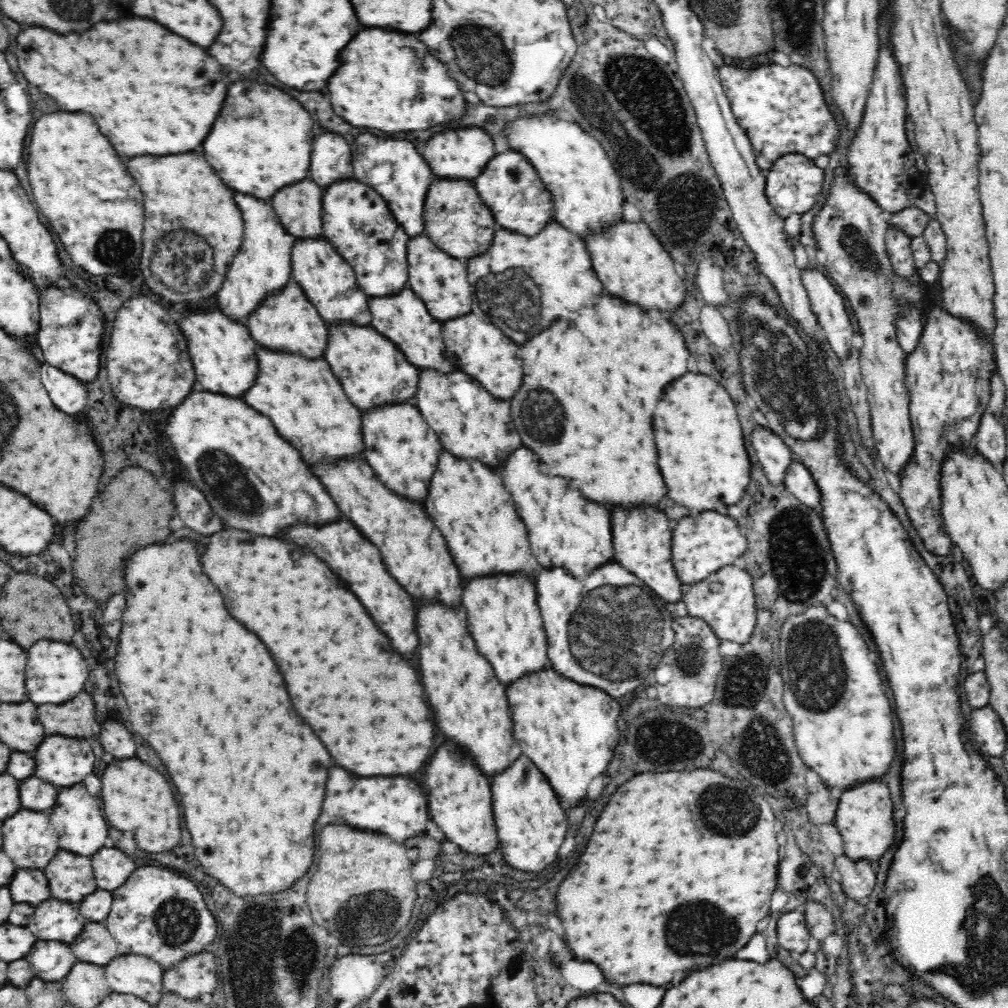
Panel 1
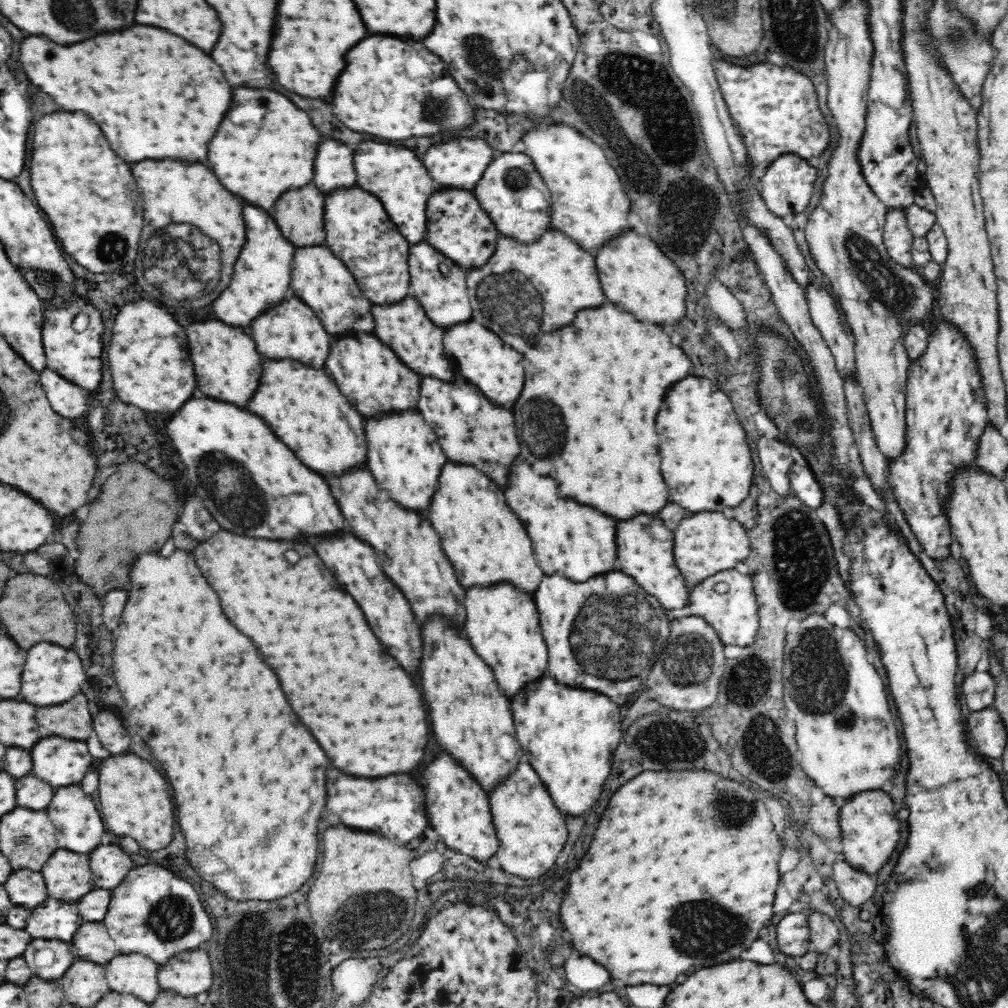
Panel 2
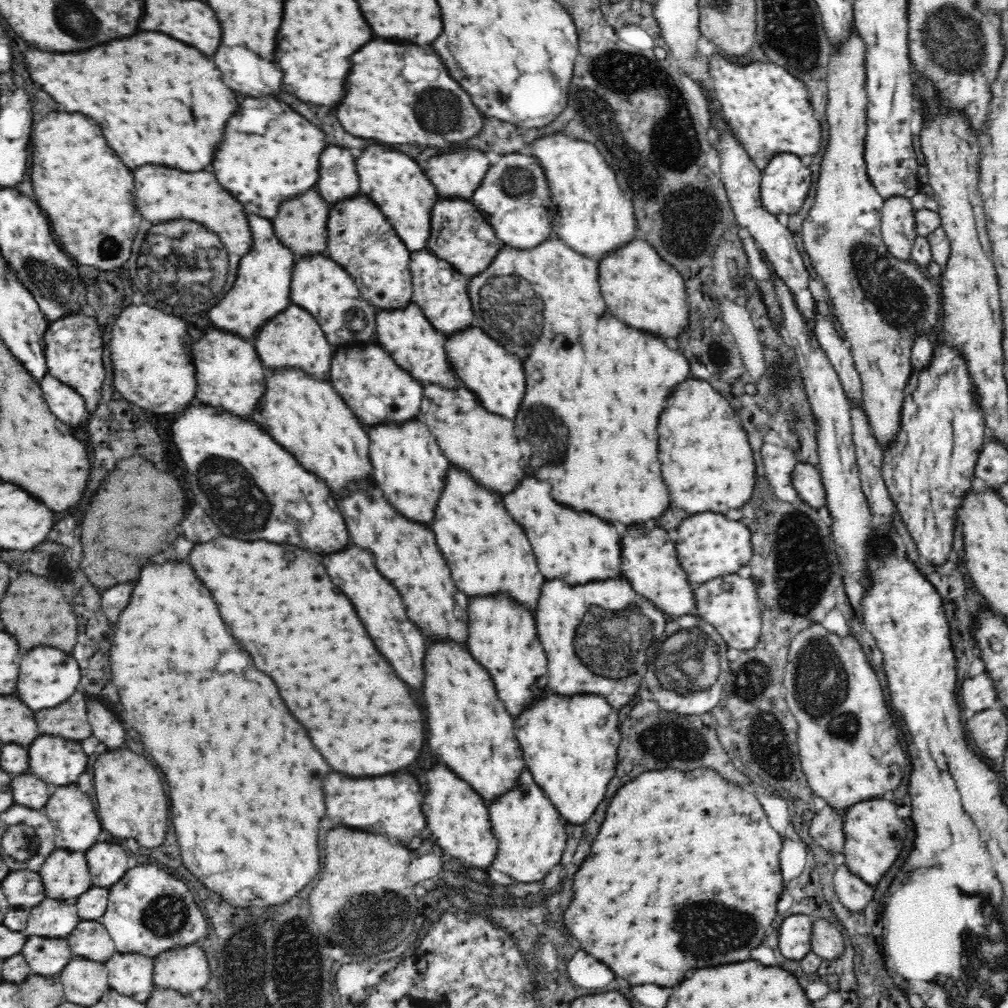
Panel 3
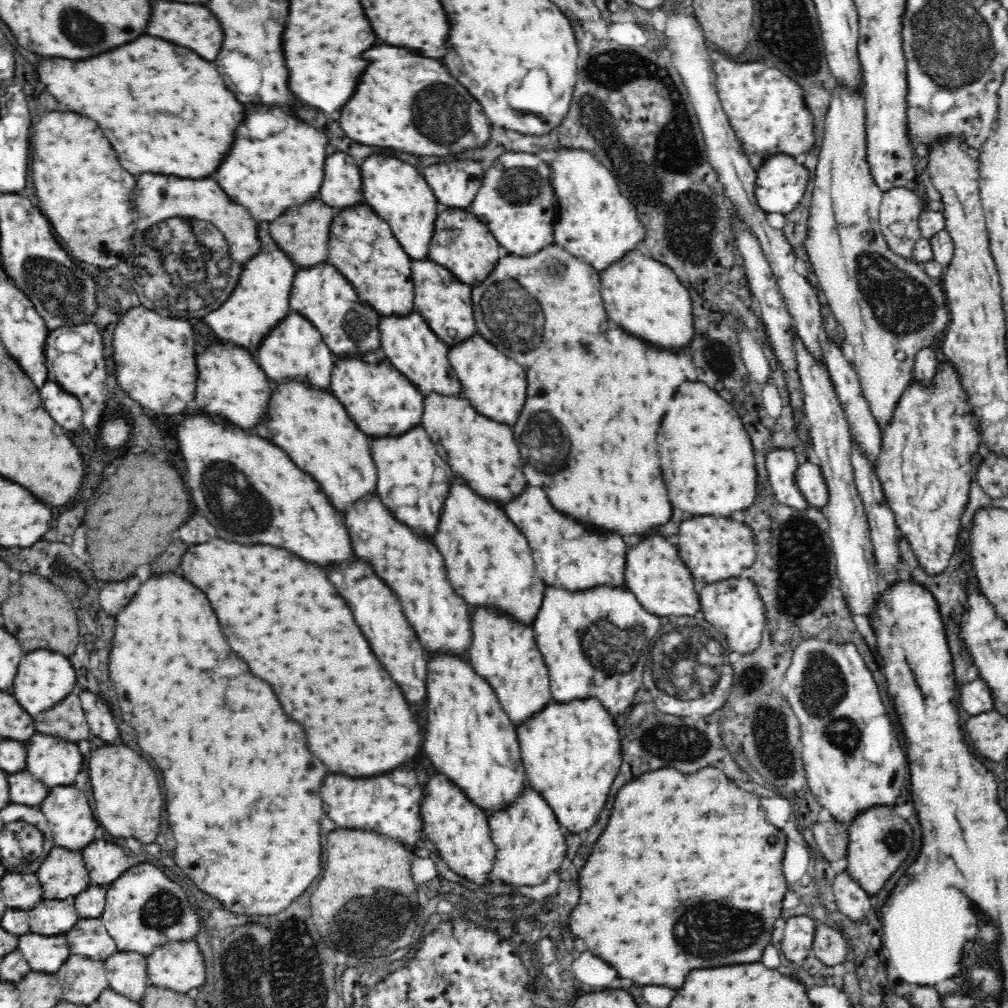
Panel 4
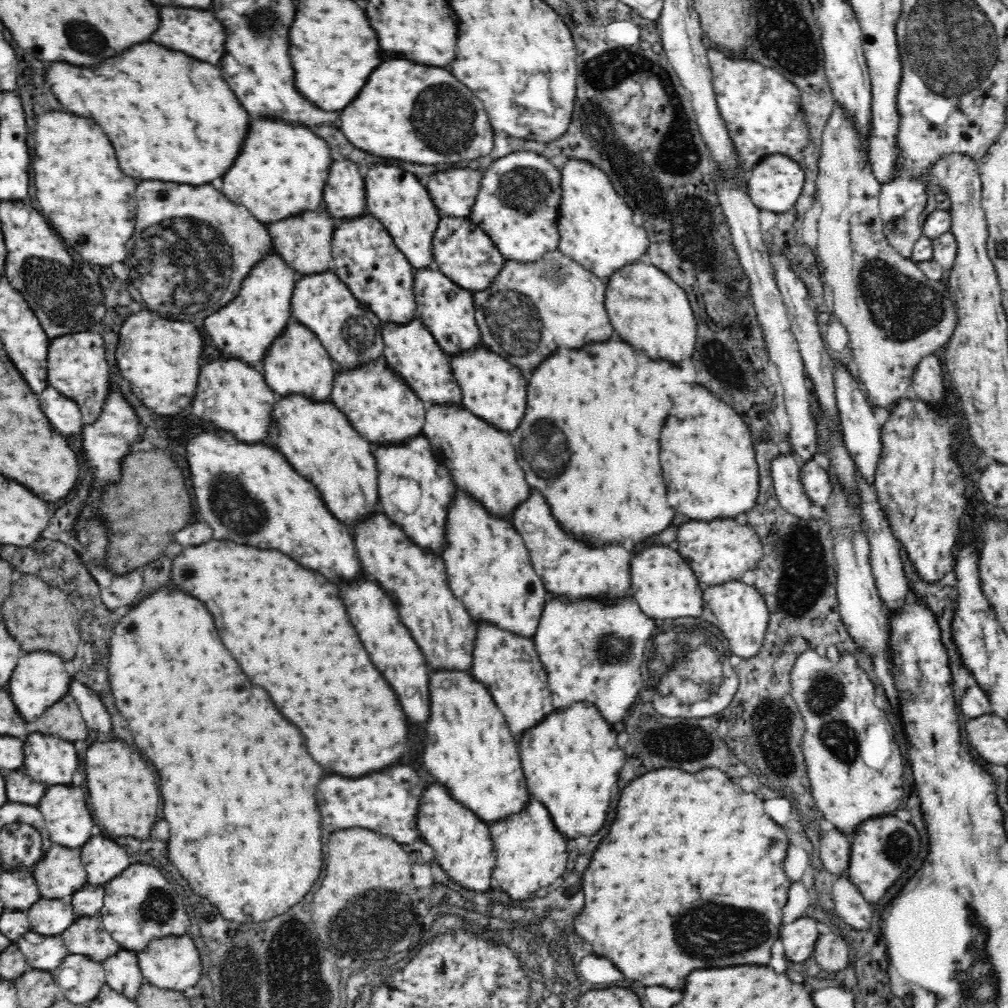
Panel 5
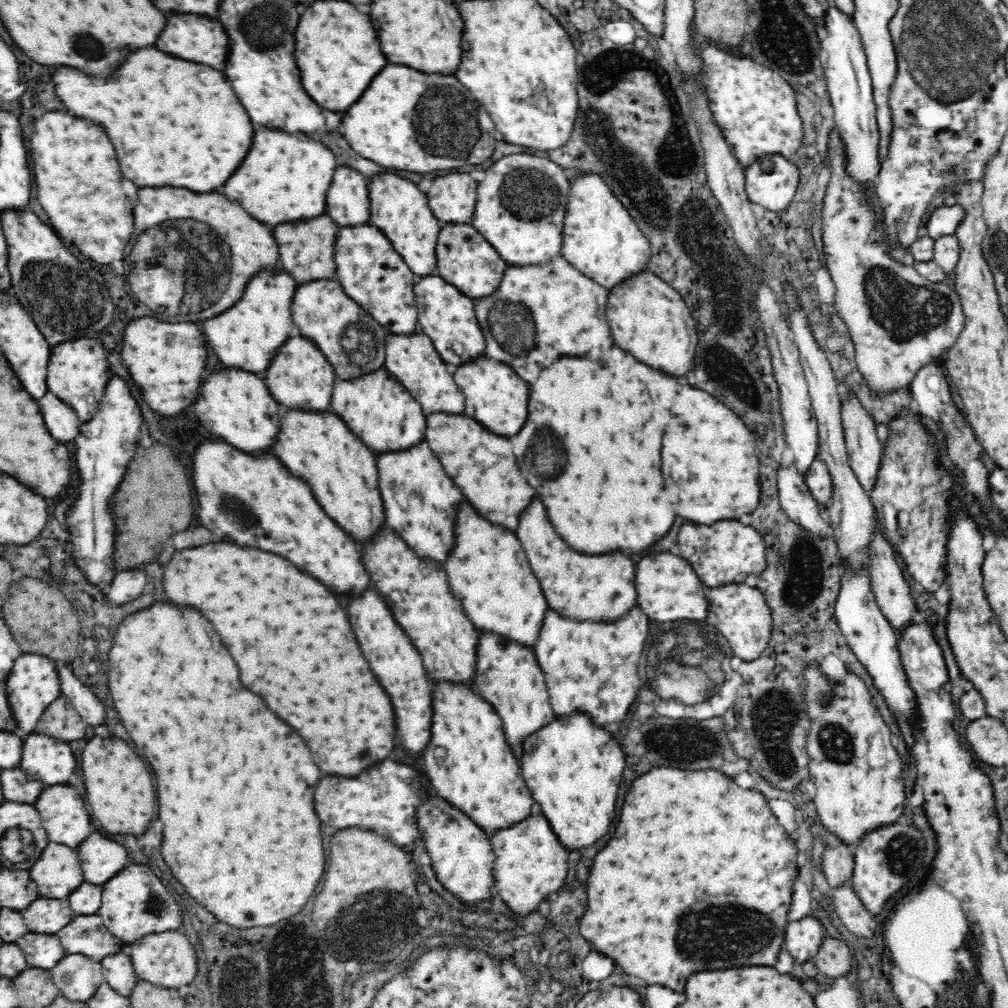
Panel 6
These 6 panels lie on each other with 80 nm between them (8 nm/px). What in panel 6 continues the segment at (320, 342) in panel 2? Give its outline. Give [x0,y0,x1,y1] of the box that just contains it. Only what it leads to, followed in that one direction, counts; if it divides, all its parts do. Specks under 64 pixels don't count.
[264,334,336,412]

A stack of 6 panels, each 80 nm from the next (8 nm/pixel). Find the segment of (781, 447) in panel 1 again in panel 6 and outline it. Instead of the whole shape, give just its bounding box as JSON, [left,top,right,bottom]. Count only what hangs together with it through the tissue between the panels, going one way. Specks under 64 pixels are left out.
[777,467,832,539]

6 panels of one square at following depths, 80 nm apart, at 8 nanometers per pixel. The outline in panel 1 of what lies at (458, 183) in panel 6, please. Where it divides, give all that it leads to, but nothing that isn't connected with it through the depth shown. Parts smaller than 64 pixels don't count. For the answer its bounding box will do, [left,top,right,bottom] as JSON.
[420,127,496,182]

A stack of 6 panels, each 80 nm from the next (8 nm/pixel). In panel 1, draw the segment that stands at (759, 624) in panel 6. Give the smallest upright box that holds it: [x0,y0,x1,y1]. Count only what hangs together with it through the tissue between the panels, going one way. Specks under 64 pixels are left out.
[682,566,757,645]

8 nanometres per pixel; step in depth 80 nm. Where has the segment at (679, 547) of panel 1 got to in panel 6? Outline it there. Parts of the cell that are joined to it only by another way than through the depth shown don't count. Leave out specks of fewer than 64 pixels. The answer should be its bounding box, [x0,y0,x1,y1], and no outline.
[678,520,766,586]

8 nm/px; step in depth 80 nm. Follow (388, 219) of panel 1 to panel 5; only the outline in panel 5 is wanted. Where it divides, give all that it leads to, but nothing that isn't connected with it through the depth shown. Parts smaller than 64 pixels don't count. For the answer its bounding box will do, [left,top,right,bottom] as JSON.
[331,214,417,325]

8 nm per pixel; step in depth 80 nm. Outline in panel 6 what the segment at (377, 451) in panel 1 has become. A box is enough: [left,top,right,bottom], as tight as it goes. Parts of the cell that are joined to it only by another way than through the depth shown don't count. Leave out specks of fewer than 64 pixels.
[378,440,464,564]

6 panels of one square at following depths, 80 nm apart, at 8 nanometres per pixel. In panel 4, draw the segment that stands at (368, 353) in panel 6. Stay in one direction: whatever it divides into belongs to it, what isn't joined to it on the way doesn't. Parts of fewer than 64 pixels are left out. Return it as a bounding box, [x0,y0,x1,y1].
[289,263,381,359]

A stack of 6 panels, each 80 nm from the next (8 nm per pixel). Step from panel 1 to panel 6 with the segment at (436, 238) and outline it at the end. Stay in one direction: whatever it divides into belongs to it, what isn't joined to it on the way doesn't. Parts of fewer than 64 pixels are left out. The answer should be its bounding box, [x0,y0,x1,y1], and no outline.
[435,225,507,301]

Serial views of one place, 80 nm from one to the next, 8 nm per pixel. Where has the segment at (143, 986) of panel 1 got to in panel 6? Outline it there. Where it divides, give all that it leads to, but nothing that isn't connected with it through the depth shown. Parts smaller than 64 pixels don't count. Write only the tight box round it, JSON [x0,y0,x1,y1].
[101,952,139,996]

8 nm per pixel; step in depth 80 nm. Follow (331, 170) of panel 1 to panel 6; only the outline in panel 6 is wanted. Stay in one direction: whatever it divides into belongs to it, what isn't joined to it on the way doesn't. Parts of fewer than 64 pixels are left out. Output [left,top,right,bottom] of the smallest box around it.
[328,168,370,229]

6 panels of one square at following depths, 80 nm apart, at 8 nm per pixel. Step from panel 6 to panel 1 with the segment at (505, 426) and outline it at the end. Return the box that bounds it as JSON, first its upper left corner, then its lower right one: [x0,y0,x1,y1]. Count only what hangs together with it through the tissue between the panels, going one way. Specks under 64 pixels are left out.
[443,311,524,400]

